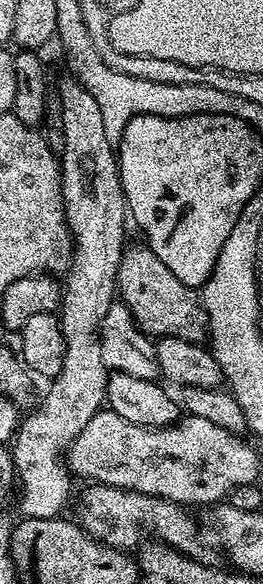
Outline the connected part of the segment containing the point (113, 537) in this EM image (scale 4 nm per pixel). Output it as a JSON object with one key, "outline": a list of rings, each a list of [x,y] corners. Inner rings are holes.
{"outline":[[[104,485],[86,487],[89,488],[81,499],[79,524],[98,543],[106,543],[108,547],[118,549],[136,548],[142,542],[141,522],[145,522],[157,534],[154,536],[160,542],[173,547],[182,555],[194,554],[193,550],[197,547],[197,523],[185,512],[188,510],[182,504],[172,503],[169,499],[160,499],[154,495],[144,495],[138,491],[124,491],[122,487]]]}

